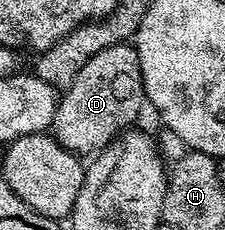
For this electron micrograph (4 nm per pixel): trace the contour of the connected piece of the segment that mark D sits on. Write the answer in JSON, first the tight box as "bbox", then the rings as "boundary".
{"bbox":[52,42,147,156],"boundary":[[[129,42],[112,44],[101,49],[86,65],[70,87],[61,92],[54,114],[52,134],[54,140],[73,155],[97,156],[110,146],[123,131],[133,128],[147,102],[144,77],[140,73],[137,46]]]}

